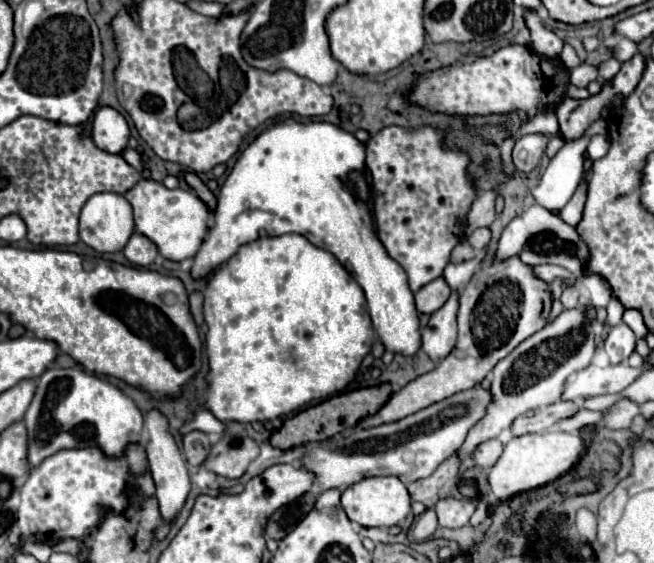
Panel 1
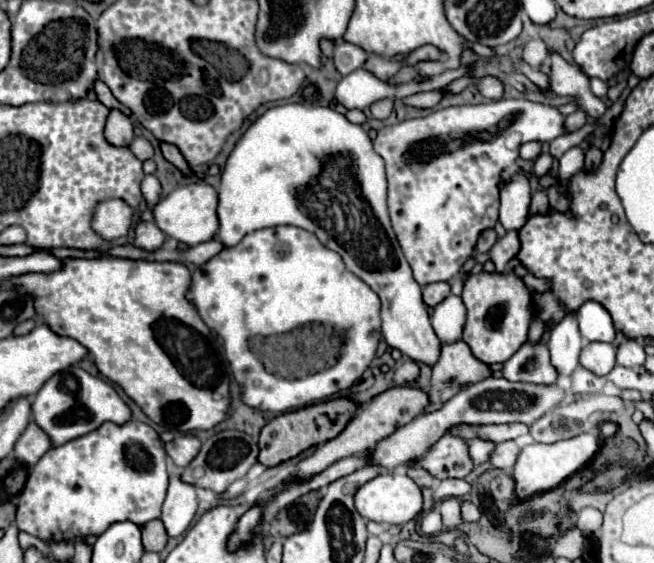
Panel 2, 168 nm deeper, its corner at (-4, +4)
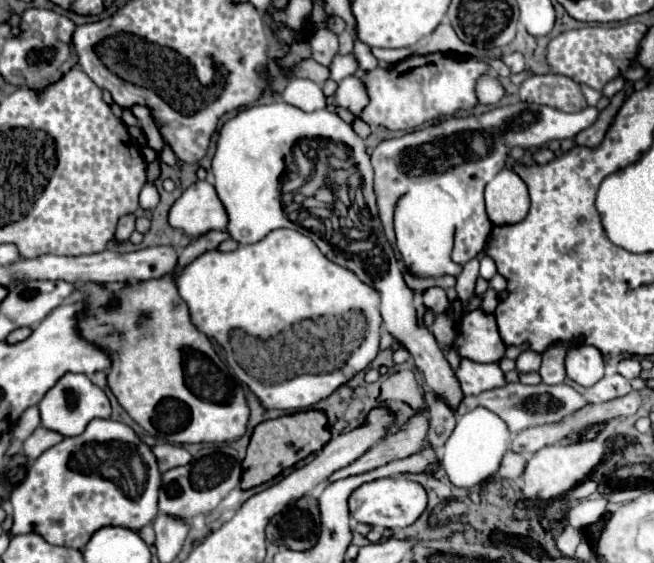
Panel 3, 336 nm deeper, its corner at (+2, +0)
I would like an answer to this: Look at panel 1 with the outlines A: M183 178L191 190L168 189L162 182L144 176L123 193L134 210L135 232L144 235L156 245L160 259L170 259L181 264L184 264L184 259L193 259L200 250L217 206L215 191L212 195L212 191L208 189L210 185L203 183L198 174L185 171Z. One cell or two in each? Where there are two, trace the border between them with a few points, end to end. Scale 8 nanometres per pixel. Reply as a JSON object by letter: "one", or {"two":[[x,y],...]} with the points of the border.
{"A":{"two":[[190,190],[205,204],[211,213]]}}

